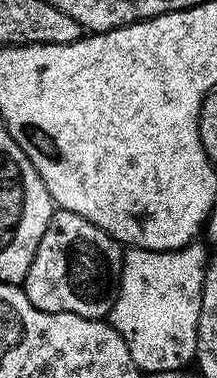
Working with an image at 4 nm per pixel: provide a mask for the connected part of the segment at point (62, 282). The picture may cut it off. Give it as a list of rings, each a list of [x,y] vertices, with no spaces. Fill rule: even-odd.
[[[53,209],[52,219],[46,228],[46,232],[42,236],[42,240],[38,244],[38,252],[34,252],[34,260],[30,264],[28,274],[25,276],[22,283],[22,289],[25,296],[30,300],[30,304],[34,304],[34,308],[38,308],[42,312],[54,312],[55,314],[77,314],[83,318],[98,318],[101,320],[107,319],[112,313],[116,297],[120,291],[120,277],[122,276],[122,268],[124,267],[125,251],[120,243],[114,241],[106,232],[102,232],[102,228],[98,228],[94,224],[90,224],[90,220],[78,216],[69,210]]]

